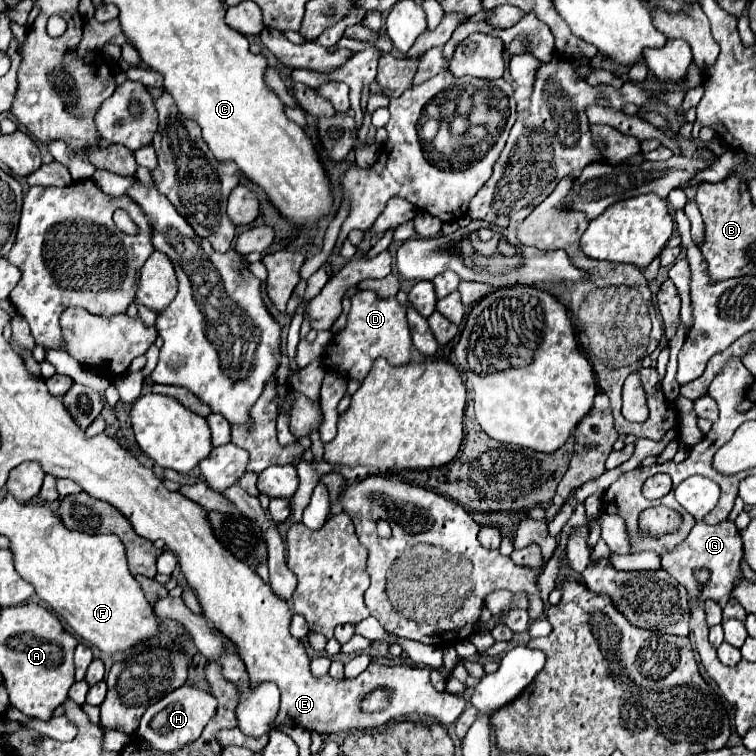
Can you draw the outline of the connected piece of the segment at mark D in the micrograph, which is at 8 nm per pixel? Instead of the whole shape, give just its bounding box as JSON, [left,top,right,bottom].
[322,291,412,381]

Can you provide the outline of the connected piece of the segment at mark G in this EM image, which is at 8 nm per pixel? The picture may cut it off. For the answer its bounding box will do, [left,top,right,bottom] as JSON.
[662,521,742,601]

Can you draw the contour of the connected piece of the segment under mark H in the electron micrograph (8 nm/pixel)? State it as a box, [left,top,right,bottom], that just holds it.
[136,685,216,751]

